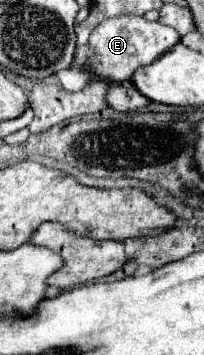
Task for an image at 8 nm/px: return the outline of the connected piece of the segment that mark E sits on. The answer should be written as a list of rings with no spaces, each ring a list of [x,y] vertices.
[[[118,16],[104,20],[90,36],[90,46],[94,48],[92,58],[88,60],[88,70],[96,78],[106,78],[114,82],[130,80],[134,70],[144,64],[152,64],[158,56],[168,52],[176,42],[180,42],[174,28],[160,22],[148,22],[142,16]]]

